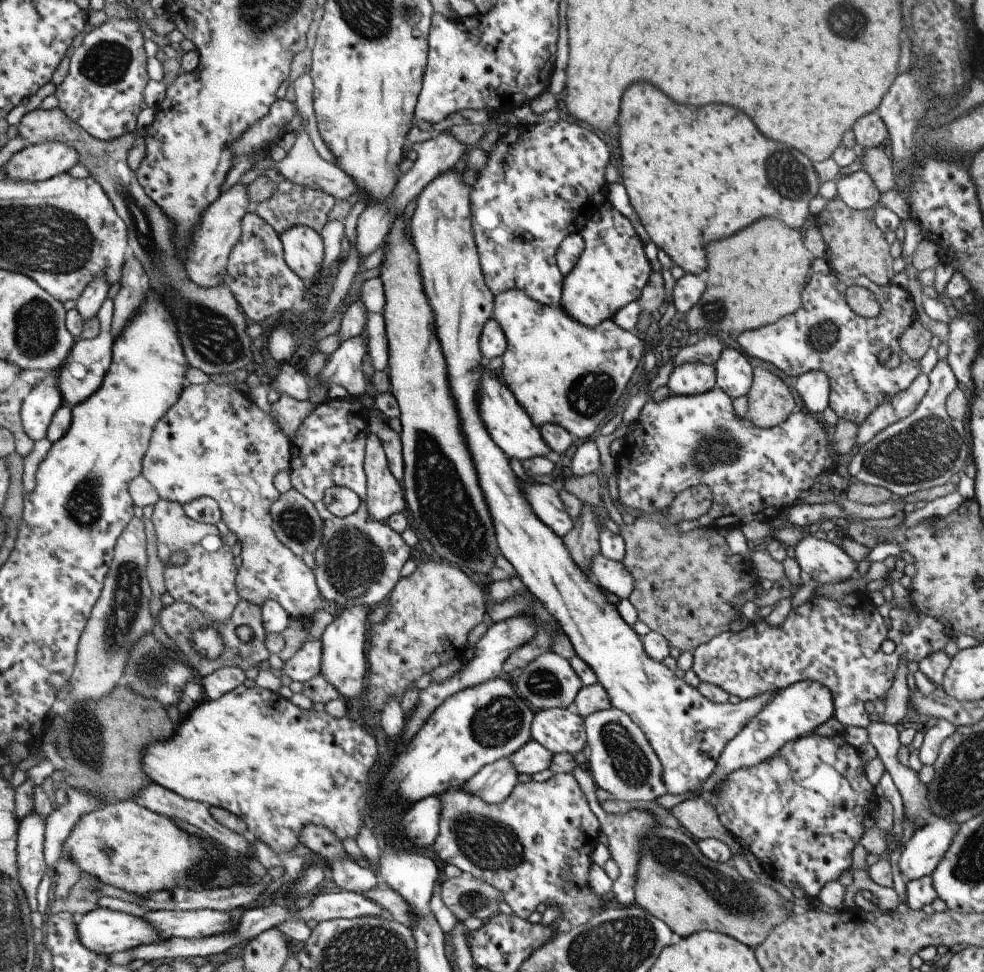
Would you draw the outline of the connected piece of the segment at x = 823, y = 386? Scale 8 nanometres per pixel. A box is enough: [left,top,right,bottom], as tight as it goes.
[795,372,829,413]

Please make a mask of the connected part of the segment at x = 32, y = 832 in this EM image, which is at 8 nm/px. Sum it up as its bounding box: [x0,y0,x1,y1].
[17,812,52,911]

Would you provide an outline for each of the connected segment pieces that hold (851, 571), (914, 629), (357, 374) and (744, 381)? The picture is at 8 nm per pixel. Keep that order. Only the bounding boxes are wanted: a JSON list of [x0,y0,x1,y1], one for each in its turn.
[[791,531,856,584],[692,592,951,728],[305,336,367,404],[714,348,752,400]]

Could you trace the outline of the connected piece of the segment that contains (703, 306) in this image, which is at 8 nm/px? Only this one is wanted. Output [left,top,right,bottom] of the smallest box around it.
[677,218,812,336]

